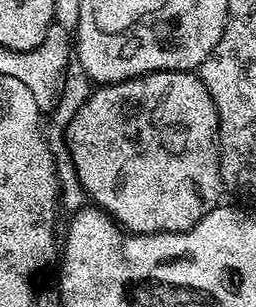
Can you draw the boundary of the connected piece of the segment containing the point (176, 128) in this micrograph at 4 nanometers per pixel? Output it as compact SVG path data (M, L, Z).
M162 70L152 74L143 74L139 78L130 78L124 82L112 82L92 89L81 104L81 108L72 116L65 129L69 161L75 167L76 174L86 197L100 210L107 211L122 229L132 234L176 234L182 230L192 230L203 217L220 205L219 193L224 193L223 173L219 171L219 117L213 104L213 96L205 88L198 73L186 70Z

